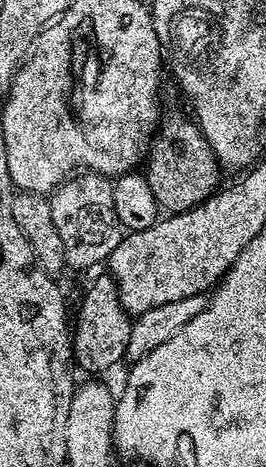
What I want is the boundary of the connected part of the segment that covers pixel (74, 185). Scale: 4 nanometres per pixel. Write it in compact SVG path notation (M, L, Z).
M83 170L64 180L50 193L49 199L61 246L65 246L67 268L95 268L102 260L110 261L113 250L117 250L125 235L113 206L112 181L98 172Z

